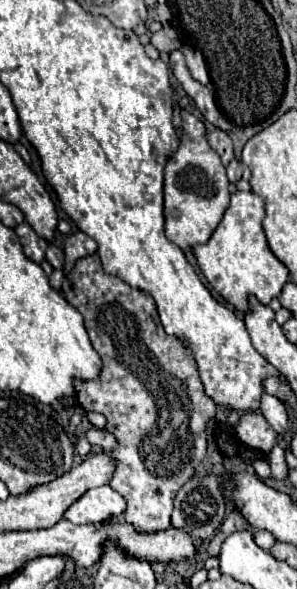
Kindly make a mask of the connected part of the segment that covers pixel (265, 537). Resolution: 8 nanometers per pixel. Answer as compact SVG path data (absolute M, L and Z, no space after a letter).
M254 530L254 542L264 548L264 550L270 550L274 546L274 536L268 532L268 530Z

